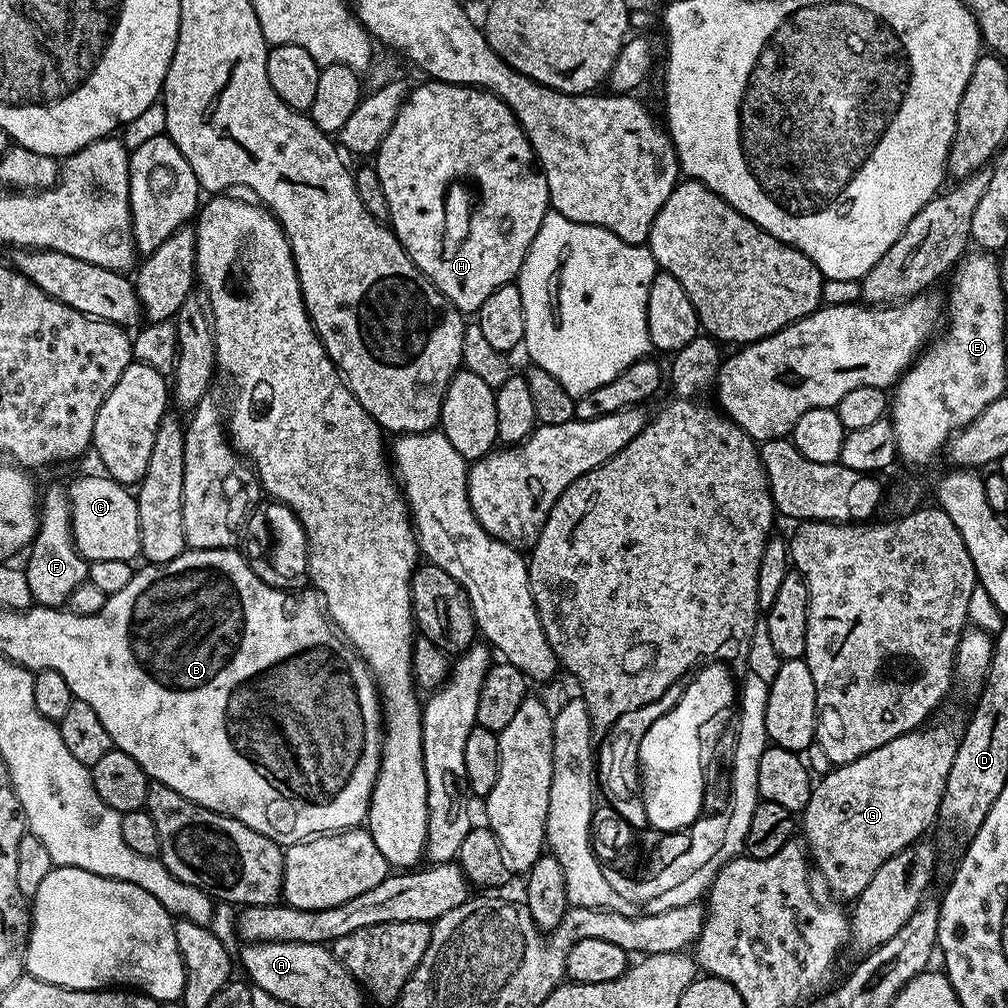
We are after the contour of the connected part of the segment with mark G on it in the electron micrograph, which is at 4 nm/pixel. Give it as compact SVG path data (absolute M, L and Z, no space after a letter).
M948 724L928 727L921 726L914 732L902 734L886 742L886 746L878 746L878 750L862 754L862 758L854 758L854 762L835 765L815 781L810 802L802 813L802 840L815 871L816 868L820 871L825 886L834 895L841 896L836 897L841 901L855 901L862 890L866 890L870 878L878 874L878 866L882 866L882 862L894 858L894 854L909 844L917 843L923 837L920 835L931 824L933 827L937 823L946 778L950 774L950 762L954 762L958 732Z

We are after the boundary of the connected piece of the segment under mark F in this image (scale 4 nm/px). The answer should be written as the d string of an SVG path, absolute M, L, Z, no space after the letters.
M52 484L42 492L42 507L38 512L36 537L27 549L28 561L22 564L26 586L30 586L33 601L41 608L63 609L70 594L78 586L88 583L88 565L84 555L76 548L72 533L72 507L68 501L68 484Z

